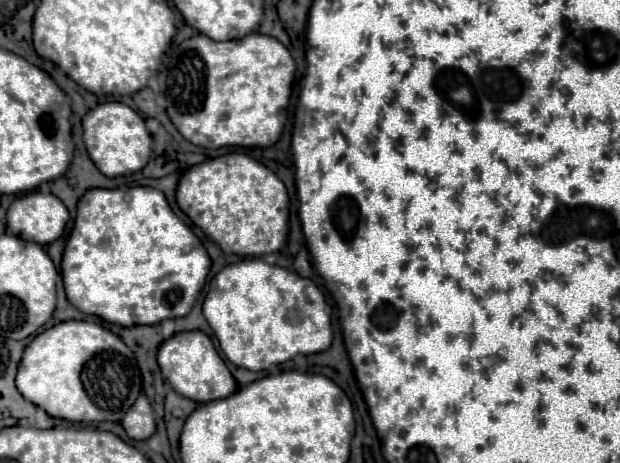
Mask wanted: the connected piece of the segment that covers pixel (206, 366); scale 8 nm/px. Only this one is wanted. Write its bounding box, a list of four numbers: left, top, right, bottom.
[158,332,236,402]

